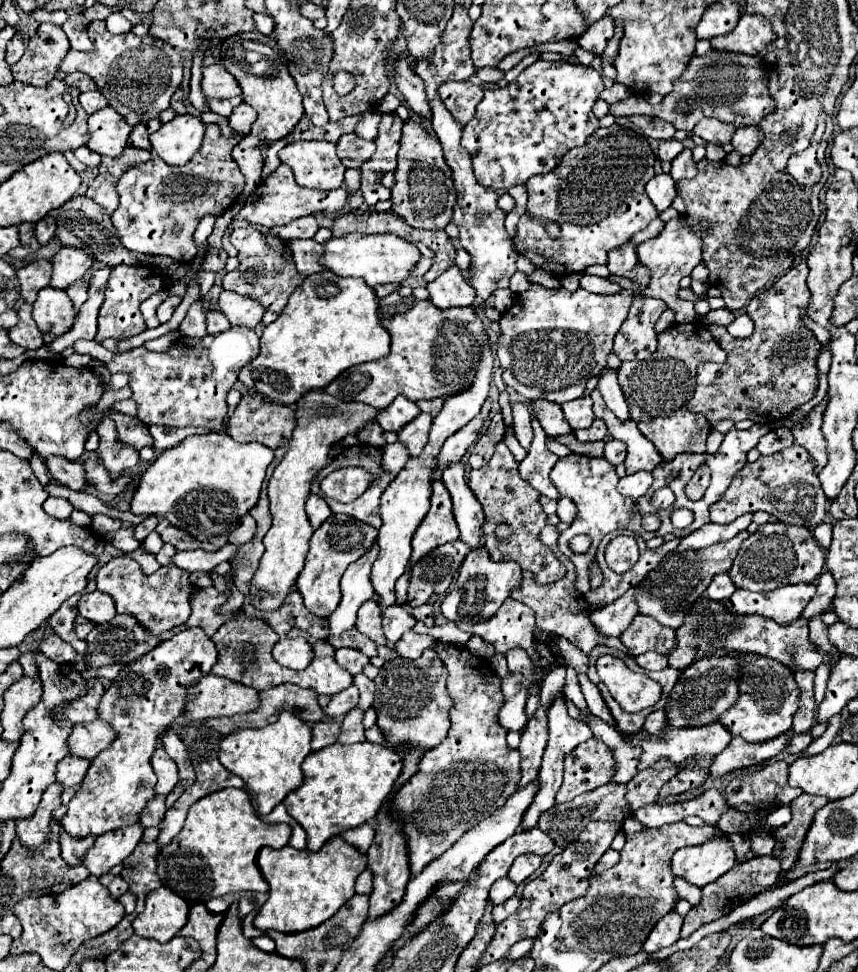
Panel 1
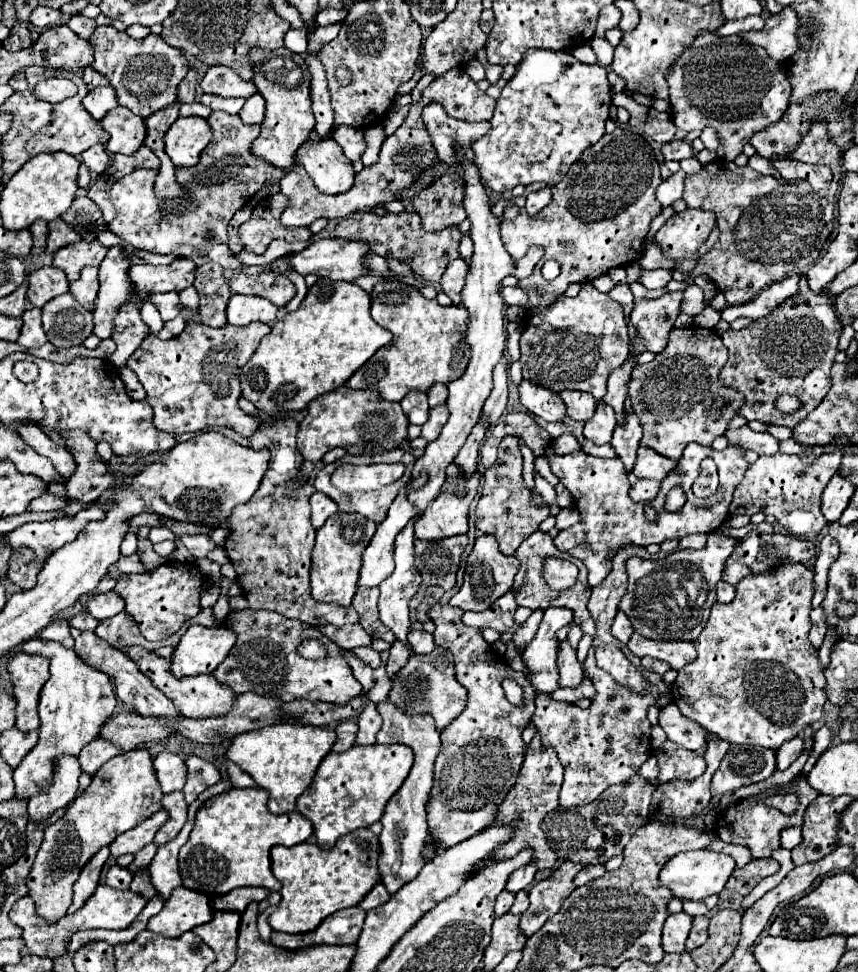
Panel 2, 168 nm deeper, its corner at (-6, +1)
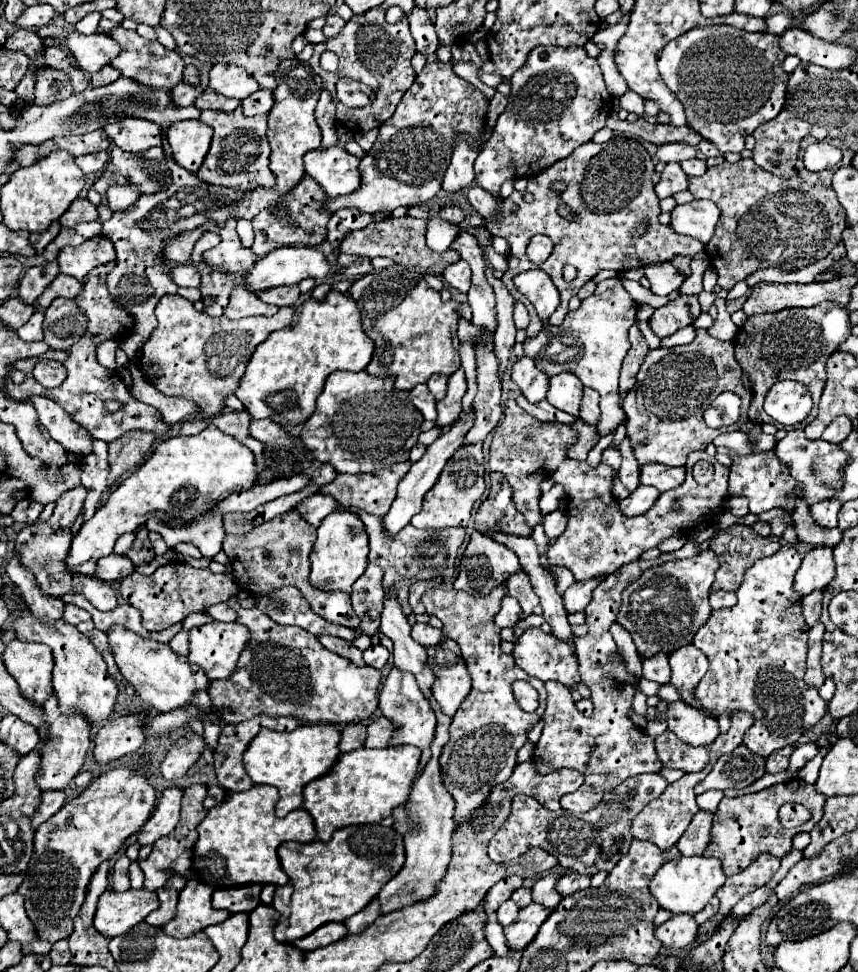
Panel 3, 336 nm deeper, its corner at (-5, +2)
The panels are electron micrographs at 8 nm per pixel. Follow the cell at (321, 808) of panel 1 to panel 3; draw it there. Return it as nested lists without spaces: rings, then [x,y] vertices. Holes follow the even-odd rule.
[[[396,745],[384,749],[360,747],[352,753],[342,753],[330,773],[310,781],[304,787],[304,809],[316,823],[320,841],[330,841],[336,829],[348,825],[378,823],[390,817],[392,809],[406,803],[418,769],[420,751],[414,745]]]

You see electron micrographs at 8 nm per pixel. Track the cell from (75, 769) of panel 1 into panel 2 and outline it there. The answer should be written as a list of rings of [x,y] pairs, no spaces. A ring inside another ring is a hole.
[[[93,740],[91,744],[87,744],[83,748],[83,752],[79,754],[79,764],[83,768],[83,772],[87,774],[95,774],[97,768],[101,768],[107,760],[111,760],[113,756],[123,754],[123,750],[113,744],[111,740]]]

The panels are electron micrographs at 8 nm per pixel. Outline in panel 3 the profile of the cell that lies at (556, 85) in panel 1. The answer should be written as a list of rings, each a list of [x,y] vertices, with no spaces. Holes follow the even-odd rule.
[[[536,47],[536,49],[532,49],[530,55],[528,55],[528,59],[526,59],[526,63],[510,77],[510,87],[512,87],[512,91],[510,91],[510,95],[508,95],[508,105],[506,105],[504,113],[498,117],[496,127],[492,129],[492,137],[482,145],[480,155],[478,155],[476,163],[474,163],[476,183],[478,183],[482,189],[486,189],[488,193],[492,193],[492,195],[498,195],[502,183],[508,181],[508,179],[534,177],[534,175],[542,173],[544,169],[548,169],[550,165],[554,165],[556,161],[570,157],[576,147],[580,147],[580,145],[584,145],[584,143],[588,143],[588,141],[594,139],[594,133],[604,127],[606,117],[612,113],[612,95],[610,95],[608,89],[606,89],[606,83],[604,83],[604,79],[602,79],[602,71],[600,71],[600,67],[598,67],[598,61],[592,59],[592,57],[588,57],[582,47],[570,47],[570,49],[564,49],[564,47]]]

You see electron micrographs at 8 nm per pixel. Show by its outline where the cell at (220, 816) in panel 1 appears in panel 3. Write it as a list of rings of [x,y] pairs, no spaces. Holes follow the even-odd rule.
[[[254,785],[248,791],[236,793],[228,791],[226,799],[218,805],[208,809],[206,817],[198,825],[198,839],[192,849],[192,871],[200,883],[206,883],[214,889],[226,889],[226,887],[238,887],[248,883],[272,883],[272,885],[286,885],[288,875],[282,871],[276,849],[282,841],[302,841],[310,843],[316,839],[314,821],[308,811],[296,809],[290,811],[286,817],[278,819],[274,815],[274,805],[278,803],[278,789],[272,785]]]

